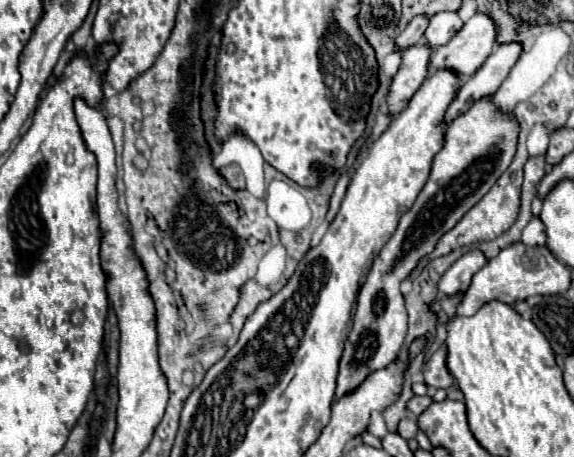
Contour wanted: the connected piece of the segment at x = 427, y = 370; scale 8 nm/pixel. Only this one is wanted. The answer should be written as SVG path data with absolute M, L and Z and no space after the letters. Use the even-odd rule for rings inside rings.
M439 348L437 352L433 352L433 356L425 362L423 366L423 376L425 376L425 384L433 386L433 388L451 388L453 384L453 376L449 374L447 366L445 366L445 358L447 352L445 348Z

